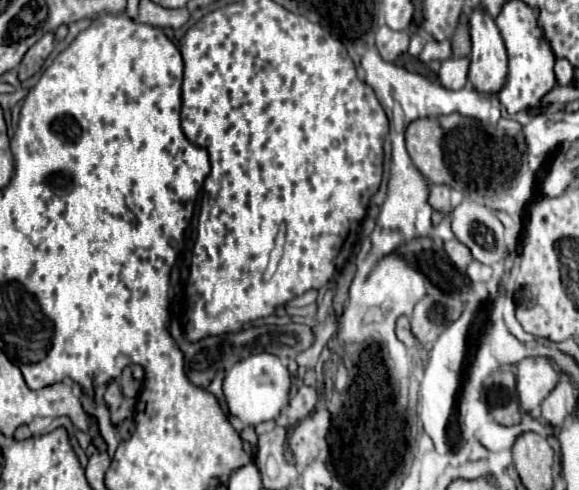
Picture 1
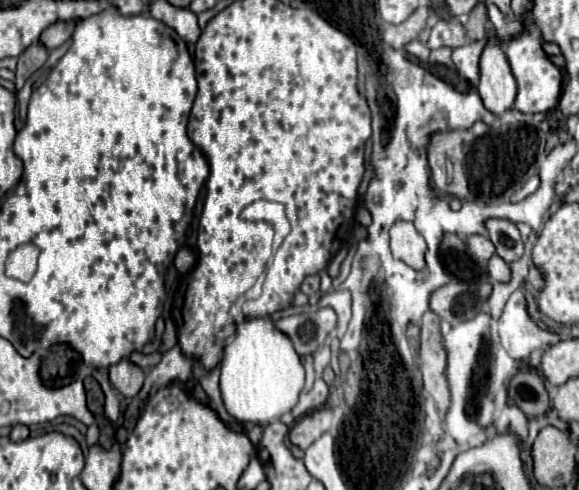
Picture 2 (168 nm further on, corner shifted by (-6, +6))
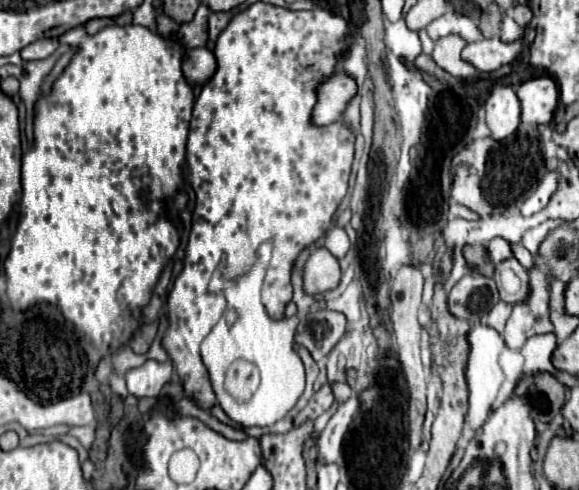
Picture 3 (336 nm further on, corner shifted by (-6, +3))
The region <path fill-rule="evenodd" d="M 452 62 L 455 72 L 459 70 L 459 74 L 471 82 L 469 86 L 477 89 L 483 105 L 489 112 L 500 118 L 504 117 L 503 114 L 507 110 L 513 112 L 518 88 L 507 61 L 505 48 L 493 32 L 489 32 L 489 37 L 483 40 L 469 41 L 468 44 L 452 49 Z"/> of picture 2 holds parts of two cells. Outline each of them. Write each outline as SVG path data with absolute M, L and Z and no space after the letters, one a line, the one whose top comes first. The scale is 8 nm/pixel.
M489 32L486 46L480 58L480 81L474 86L483 105L494 116L503 118L505 112L513 112L518 88L507 61L505 48L493 32Z
M487 38L478 41L469 41L468 44L458 46L452 49L452 62L454 63L455 72L471 82L471 87L478 85L480 81L480 58L482 49L486 46Z

